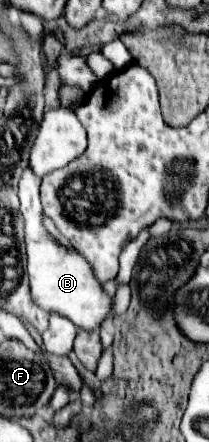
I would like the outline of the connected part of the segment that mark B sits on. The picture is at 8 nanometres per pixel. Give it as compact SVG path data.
M27 168L19 182L21 216L25 220L25 250L27 250L27 274L31 282L31 296L45 312L55 312L69 318L77 328L97 330L111 316L111 300L101 290L101 284L91 272L87 260L73 248L61 246L43 226L43 210L39 202L41 180Z

